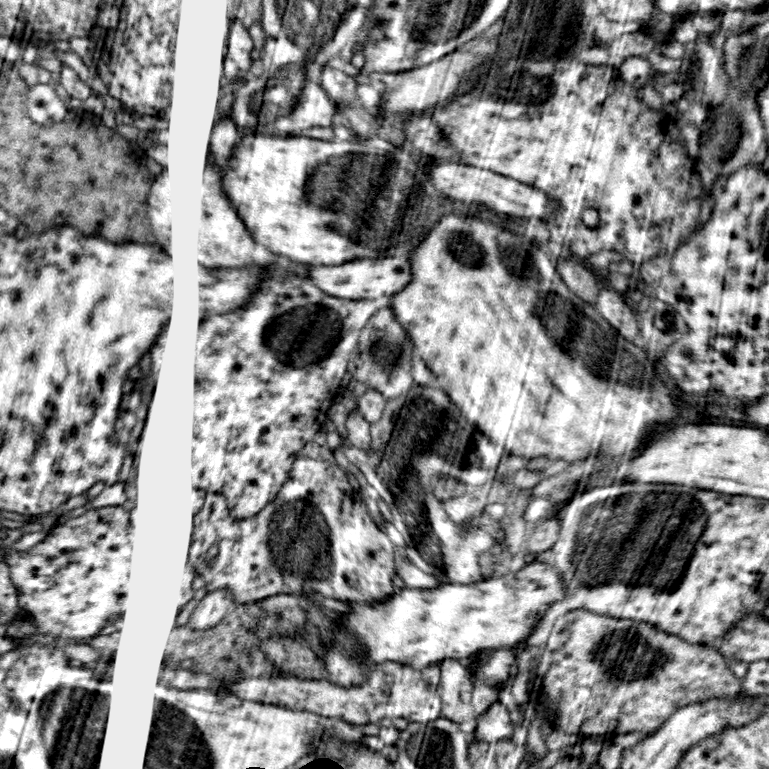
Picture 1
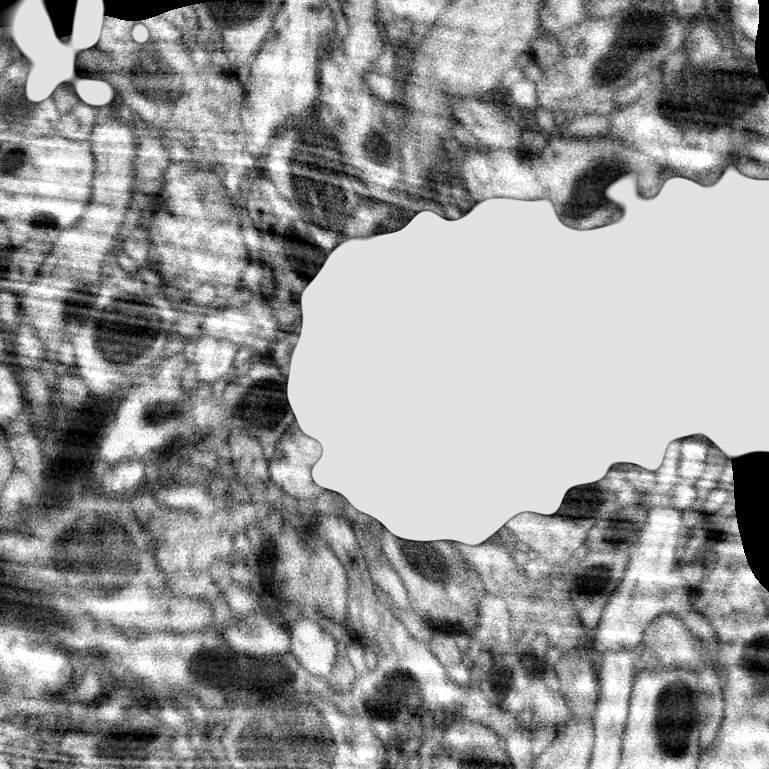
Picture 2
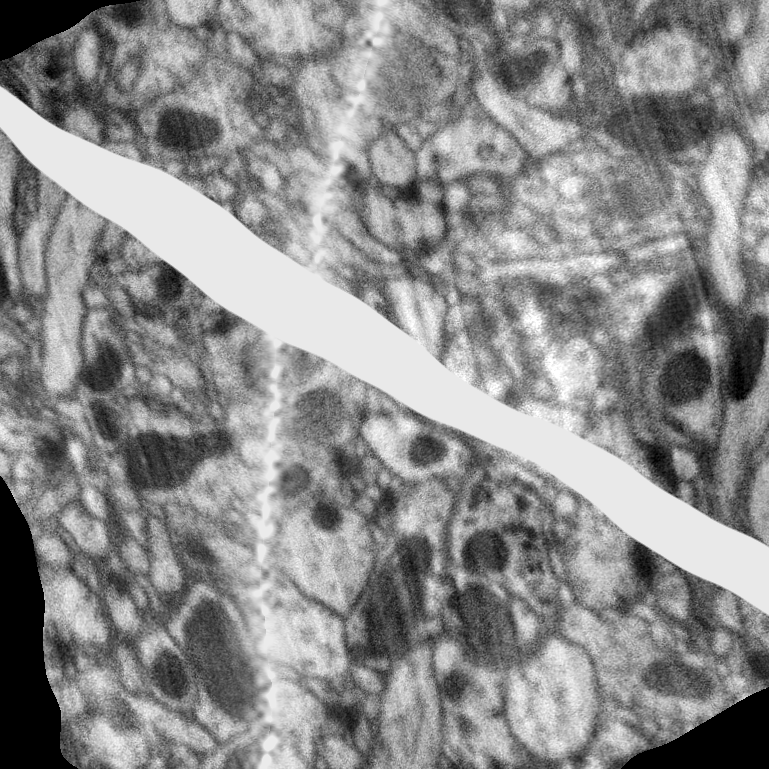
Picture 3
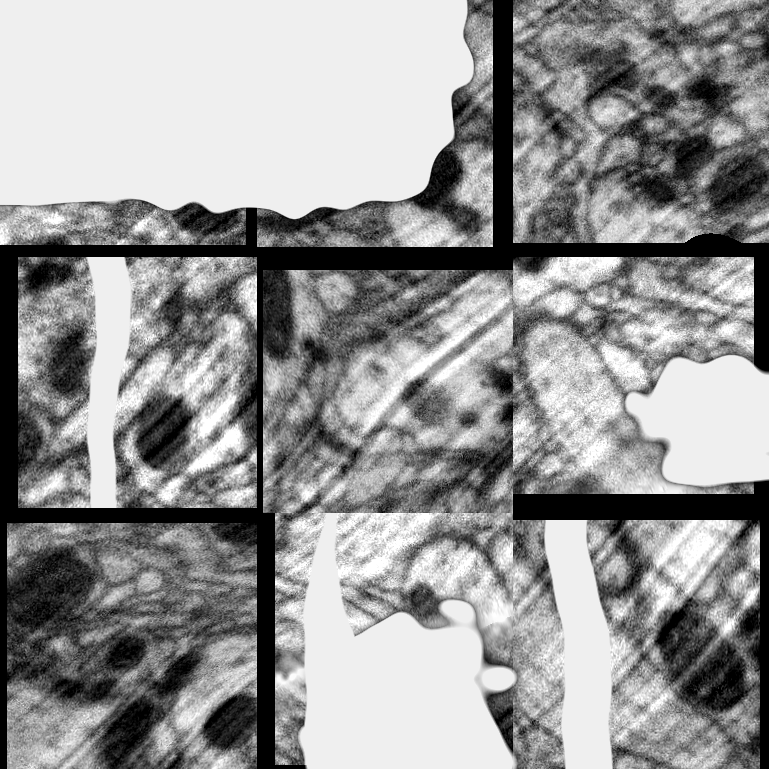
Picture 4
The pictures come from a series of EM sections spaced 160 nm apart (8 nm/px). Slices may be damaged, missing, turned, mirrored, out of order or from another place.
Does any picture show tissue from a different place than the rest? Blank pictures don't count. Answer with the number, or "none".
1

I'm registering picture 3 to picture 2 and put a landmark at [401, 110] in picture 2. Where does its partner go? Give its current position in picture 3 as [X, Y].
[427, 737]

